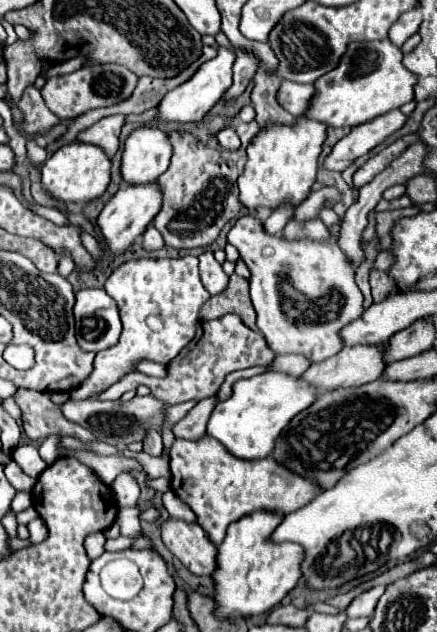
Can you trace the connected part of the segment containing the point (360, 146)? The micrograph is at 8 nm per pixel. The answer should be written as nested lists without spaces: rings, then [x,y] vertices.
[[[400,110],[386,112],[358,128],[352,128],[348,136],[336,142],[332,152],[324,160],[324,168],[332,172],[342,172],[348,164],[352,164],[358,156],[368,154],[376,144],[380,144],[386,136],[402,128],[406,116]]]

